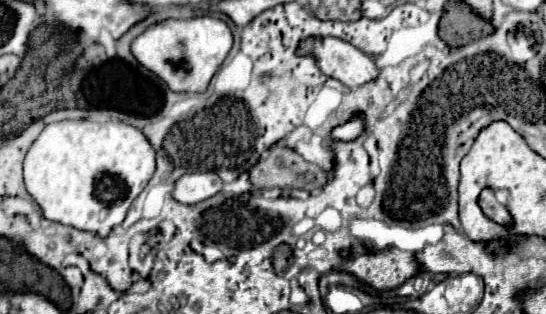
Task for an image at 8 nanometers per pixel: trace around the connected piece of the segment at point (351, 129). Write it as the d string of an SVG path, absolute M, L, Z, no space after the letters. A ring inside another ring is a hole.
M354 117L352 121L348 121L348 123L340 125L340 127L336 127L336 129L332 131L332 139L352 141L352 139L356 139L356 137L362 133L362 129L364 129L364 125L362 125L362 117Z

